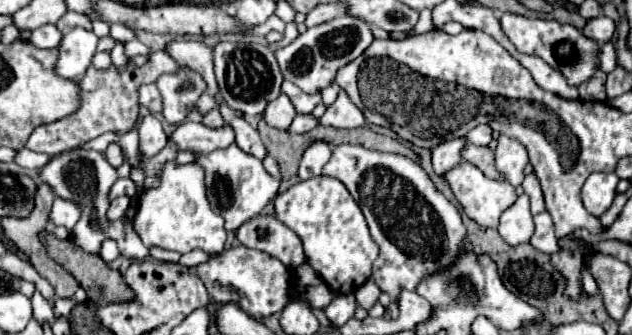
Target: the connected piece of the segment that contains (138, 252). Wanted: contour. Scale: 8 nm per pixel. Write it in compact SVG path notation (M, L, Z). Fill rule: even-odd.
M73 149L73 151L67 151L67 153L61 153L57 157L51 159L51 163L47 167L43 167L39 171L39 179L47 185L53 187L55 195L57 197L63 197L63 199L69 199L69 201L77 201L81 205L81 219L77 221L77 225L73 227L71 231L71 239L87 253L99 253L99 247L101 247L101 241L111 237L119 243L119 249L125 257L133 257L133 259L145 259L149 255L149 249L141 243L139 235L131 229L131 221L133 221L133 215L135 215L135 207L127 209L125 217L129 219L127 223L123 219L115 221L115 223L109 223L105 213L107 213L107 207L109 207L109 199L107 199L107 193L111 189L111 185L117 181L117 173L115 169L107 163L105 155L99 153L99 151L83 151L83 149Z

